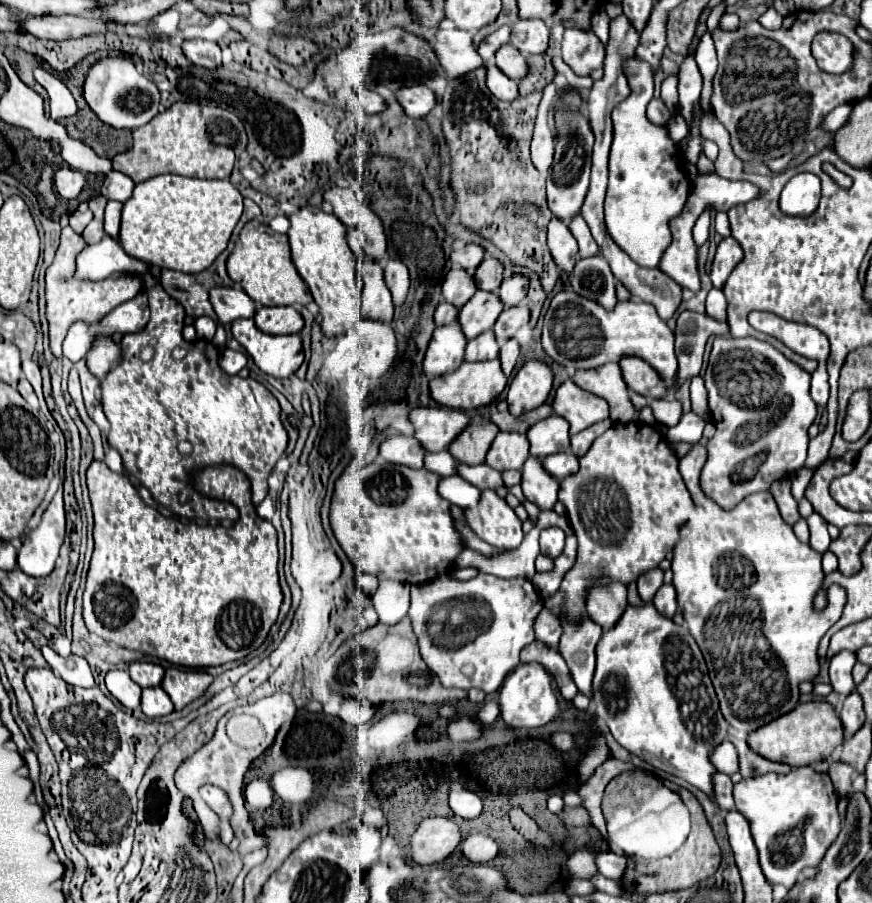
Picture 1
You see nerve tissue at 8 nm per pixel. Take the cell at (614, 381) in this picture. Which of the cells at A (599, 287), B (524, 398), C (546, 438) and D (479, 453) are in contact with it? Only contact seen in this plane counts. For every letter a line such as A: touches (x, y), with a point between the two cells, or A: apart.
A: apart
B: apart
C: apart
D: apart

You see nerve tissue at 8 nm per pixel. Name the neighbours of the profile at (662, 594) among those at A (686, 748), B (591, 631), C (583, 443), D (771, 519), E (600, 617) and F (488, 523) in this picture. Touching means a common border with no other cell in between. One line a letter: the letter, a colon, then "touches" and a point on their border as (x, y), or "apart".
A: touches (659, 611)
B: apart
C: apart
D: touches (676, 595)
E: apart
F: apart

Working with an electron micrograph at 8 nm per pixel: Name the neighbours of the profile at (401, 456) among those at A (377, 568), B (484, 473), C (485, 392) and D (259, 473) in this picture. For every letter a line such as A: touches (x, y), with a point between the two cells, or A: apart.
A: touches (400, 464)
B: apart
C: apart
D: apart

